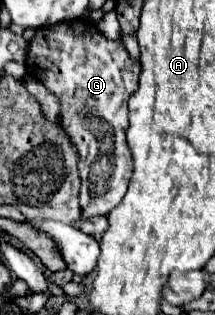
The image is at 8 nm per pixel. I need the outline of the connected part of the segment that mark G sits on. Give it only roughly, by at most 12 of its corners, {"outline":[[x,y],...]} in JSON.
{"outline":[[87,18],[39,28],[27,74],[61,98],[83,218],[131,178],[141,66]]}

